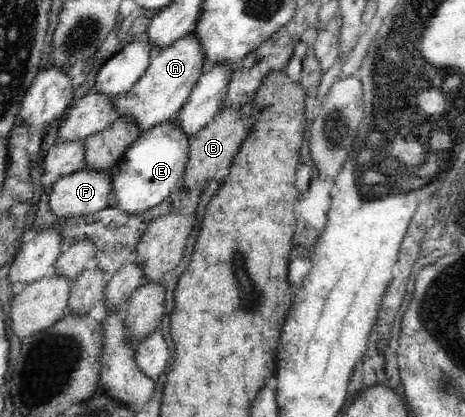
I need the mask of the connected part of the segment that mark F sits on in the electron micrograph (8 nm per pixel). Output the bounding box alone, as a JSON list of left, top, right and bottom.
[50,168,115,220]

